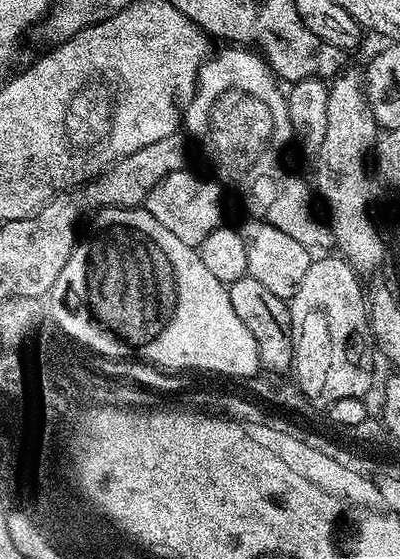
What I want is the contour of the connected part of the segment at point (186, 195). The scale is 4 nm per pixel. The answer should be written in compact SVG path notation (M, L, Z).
M191 170L174 172L169 174L148 194L145 207L169 234L174 234L176 238L181 238L190 248L198 249L209 234L213 234L215 228L220 227L223 212L219 209L219 192L221 188L214 179L202 180L199 176L194 176Z

